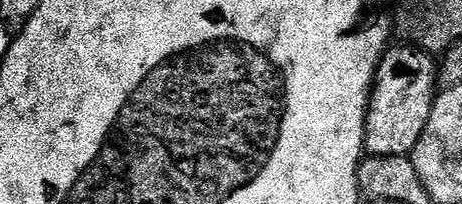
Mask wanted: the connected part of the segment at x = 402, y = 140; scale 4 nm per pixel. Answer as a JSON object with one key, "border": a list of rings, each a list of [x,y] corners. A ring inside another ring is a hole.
{"border":[[[390,45],[377,66],[377,76],[369,91],[369,108],[365,111],[364,153],[375,158],[412,155],[415,144],[419,144],[419,136],[423,136],[423,130],[427,128],[427,120],[438,93],[438,59],[415,46]]]}

